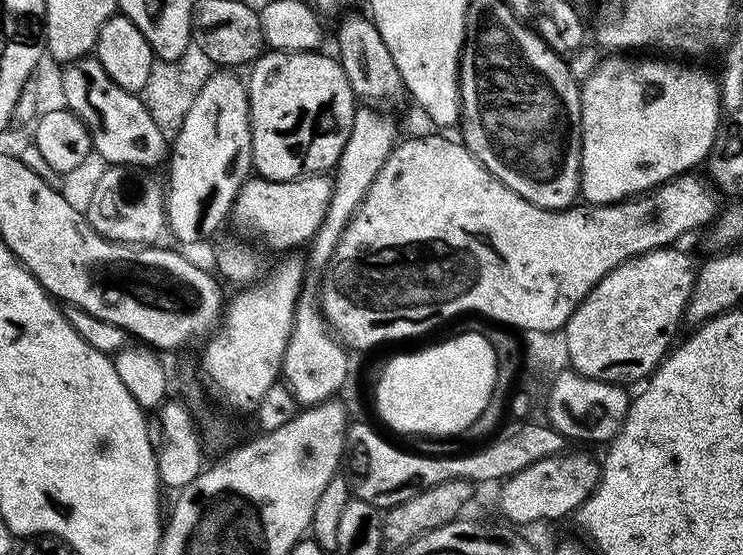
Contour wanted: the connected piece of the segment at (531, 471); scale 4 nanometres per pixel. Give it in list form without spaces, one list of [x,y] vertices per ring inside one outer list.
[[[570,450],[550,458],[539,459],[538,462],[531,463],[530,466],[524,467],[518,474],[509,476],[507,480],[501,483],[498,506],[510,520],[508,522],[513,525],[558,520],[570,512],[575,513],[592,496],[593,490],[600,481],[600,470],[599,461],[595,461],[584,452],[571,452]]]

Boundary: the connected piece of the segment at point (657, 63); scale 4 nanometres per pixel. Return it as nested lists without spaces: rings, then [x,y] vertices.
[[[608,54],[601,59],[597,68],[588,78],[582,83],[580,90],[580,196],[583,197],[587,203],[590,204],[618,204],[622,200],[630,200],[634,196],[639,196],[643,193],[652,191],[653,188],[657,188],[659,184],[664,184],[667,180],[673,180],[676,176],[683,176],[685,174],[691,173],[693,170],[699,169],[696,168],[707,161],[717,139],[718,133],[722,128],[722,120],[720,124],[720,116],[722,117],[722,109],[720,103],[720,86],[715,75],[708,73],[704,68],[691,68],[688,64],[675,64],[675,59],[672,58],[660,58],[664,60],[635,60],[635,55],[632,54]]]

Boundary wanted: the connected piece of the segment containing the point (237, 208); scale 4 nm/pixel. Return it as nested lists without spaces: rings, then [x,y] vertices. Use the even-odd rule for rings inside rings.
[[[327,175],[301,176],[299,179],[274,181],[249,178],[237,192],[232,204],[231,219],[237,220],[248,232],[260,232],[276,248],[292,248],[311,241],[322,224],[330,206],[333,181]]]

